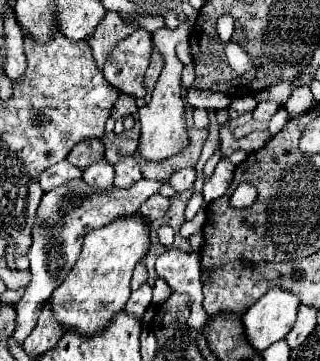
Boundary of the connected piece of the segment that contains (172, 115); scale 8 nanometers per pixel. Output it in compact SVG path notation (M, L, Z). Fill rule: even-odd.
M183 21L177 29L161 27L155 33L151 33L153 49L157 49L157 53L161 53L161 57L163 57L163 71L159 75L151 101L147 105L139 107L135 113L141 123L139 153L151 161L167 159L167 157L179 153L187 145L187 127L185 127L185 117L183 117L185 101L183 101L183 87L181 87L181 71L183 71L184 65L175 55L175 45L179 41L185 41L189 37L189 33L191 33L189 21Z

